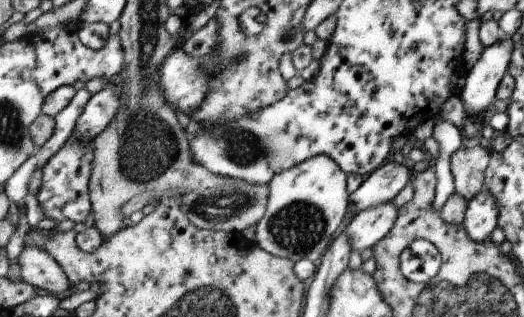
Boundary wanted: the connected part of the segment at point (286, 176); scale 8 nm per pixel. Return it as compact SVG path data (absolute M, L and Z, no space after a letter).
M323 154L277 174L269 184L267 211L258 223L254 239L273 255L294 262L309 259L318 264L348 221L351 203L348 174L335 159Z

